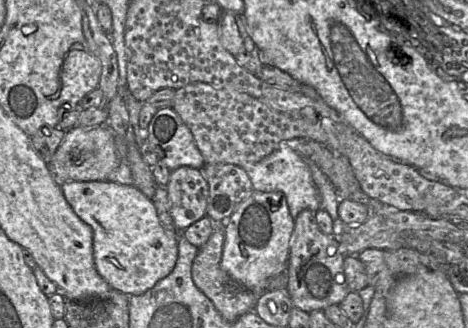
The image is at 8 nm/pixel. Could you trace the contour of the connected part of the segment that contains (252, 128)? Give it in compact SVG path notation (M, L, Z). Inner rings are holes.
M197 82L175 90L172 109L190 129L205 164L232 164L249 168L275 151L281 142L297 139L311 139L327 146L327 136L320 127L275 111L246 93L215 88L207 83Z

